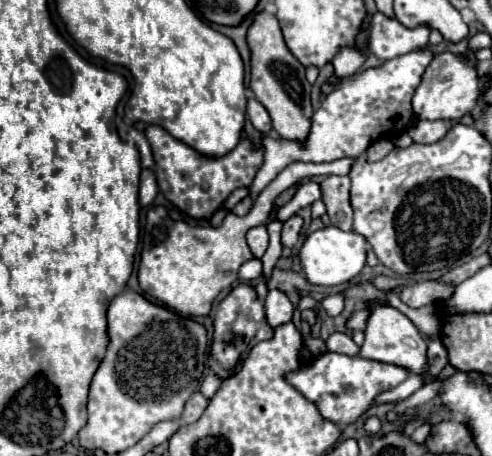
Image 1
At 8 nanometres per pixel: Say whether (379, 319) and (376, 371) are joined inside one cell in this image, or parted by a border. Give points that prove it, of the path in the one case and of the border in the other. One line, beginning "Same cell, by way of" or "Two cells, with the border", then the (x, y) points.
Two cells, with the border (360, 355), (362, 358), (403, 366), (411, 373)

